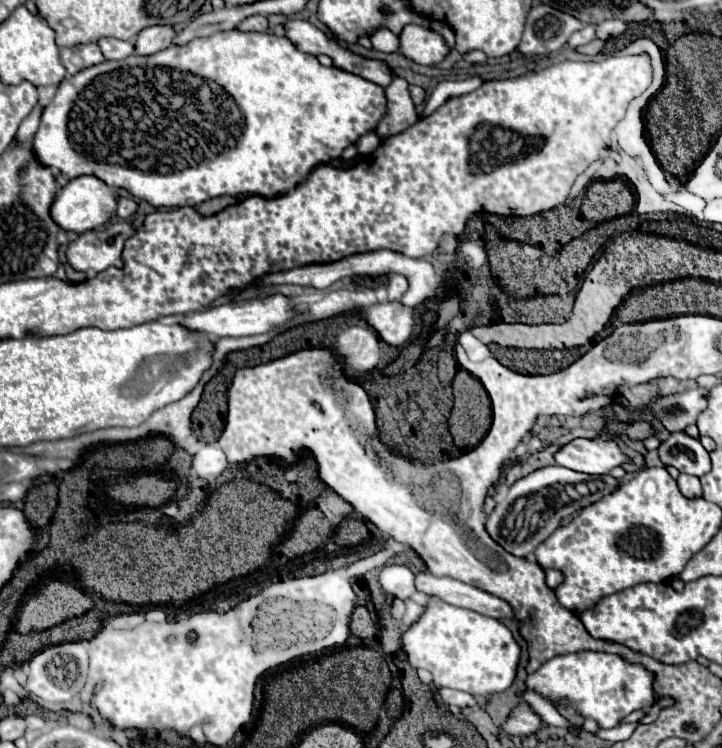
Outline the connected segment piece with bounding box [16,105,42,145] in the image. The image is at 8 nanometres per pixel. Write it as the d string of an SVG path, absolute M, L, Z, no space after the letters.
M36 105L34 111L26 117L26 121L18 127L18 133L16 133L16 143L22 145L22 143L30 143L30 139L34 137L38 125L40 125L40 113L42 113L42 107Z

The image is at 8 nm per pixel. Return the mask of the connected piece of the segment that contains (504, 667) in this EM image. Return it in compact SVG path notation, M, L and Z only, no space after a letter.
M430 597L426 613L402 635L402 651L412 667L432 673L436 687L450 687L472 695L506 691L516 677L520 659L520 647L498 619L448 605L438 597Z

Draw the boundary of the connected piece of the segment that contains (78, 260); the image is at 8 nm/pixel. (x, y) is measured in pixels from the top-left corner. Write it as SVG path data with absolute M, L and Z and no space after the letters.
M116 223L108 229L86 231L68 247L68 263L84 273L98 273L110 265L122 267L122 247L124 241L134 235L134 227L130 223Z

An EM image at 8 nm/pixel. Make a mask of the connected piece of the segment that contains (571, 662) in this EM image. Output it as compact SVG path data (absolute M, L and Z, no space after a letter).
M580 651L550 659L534 675L528 675L526 687L552 699L568 699L584 717L596 719L602 729L618 725L622 717L636 709L648 709L650 705L654 705L650 671L646 671L642 665L624 663L618 655L594 651Z

